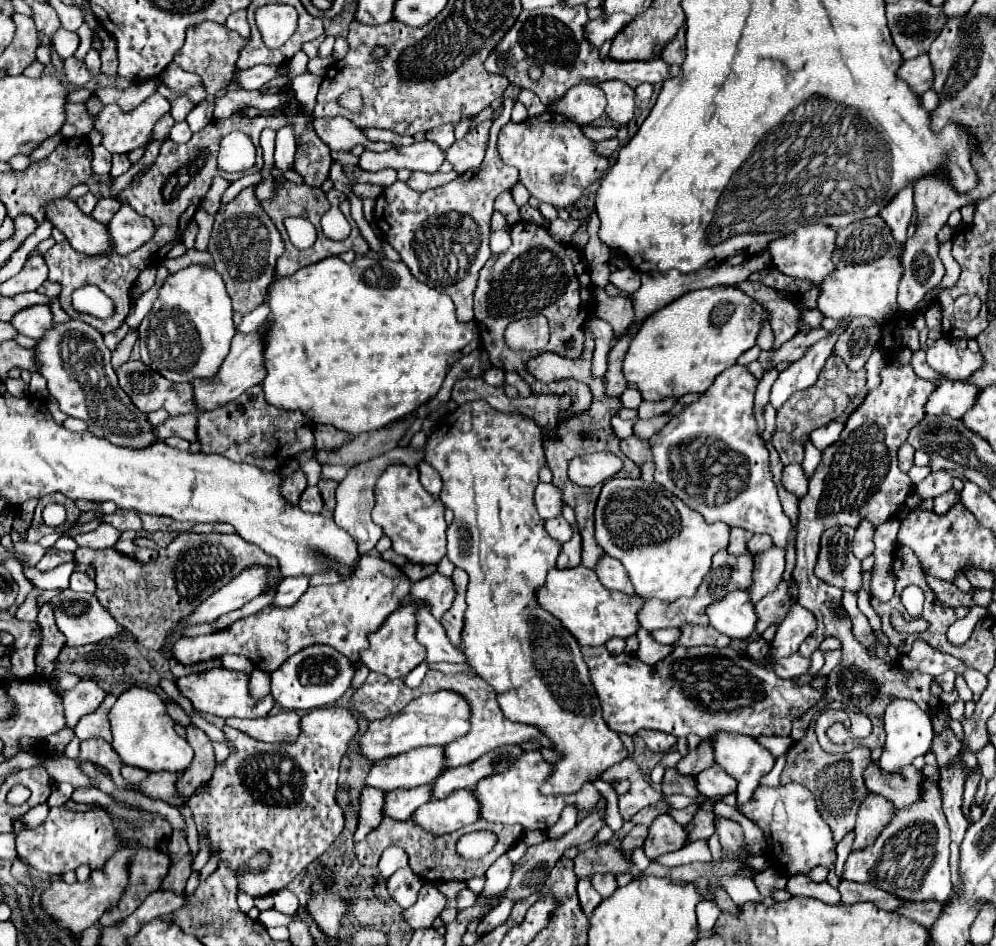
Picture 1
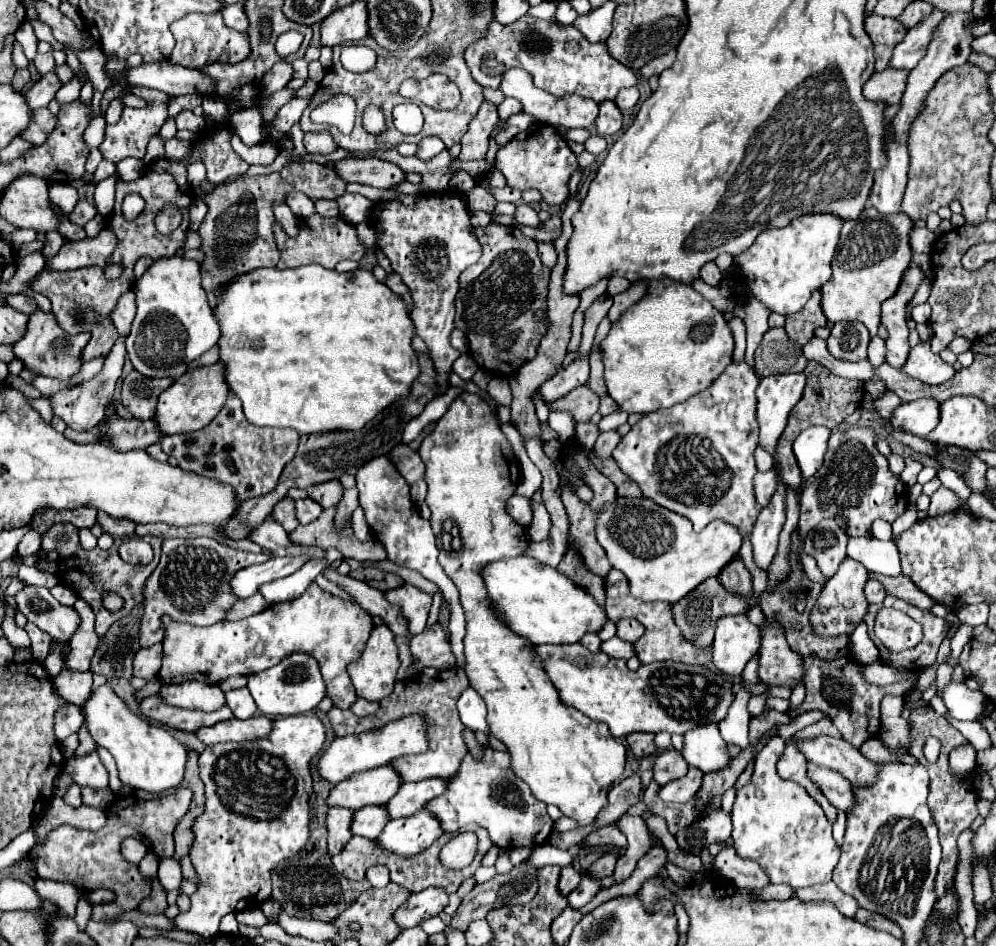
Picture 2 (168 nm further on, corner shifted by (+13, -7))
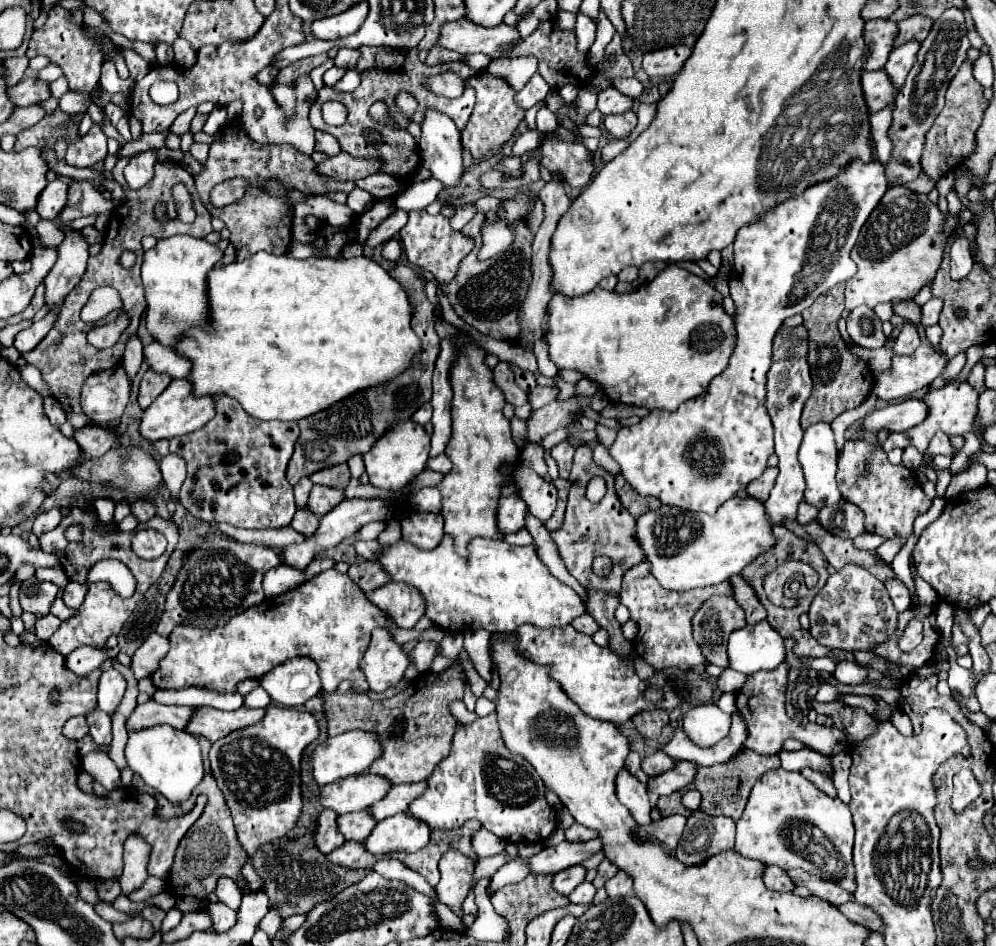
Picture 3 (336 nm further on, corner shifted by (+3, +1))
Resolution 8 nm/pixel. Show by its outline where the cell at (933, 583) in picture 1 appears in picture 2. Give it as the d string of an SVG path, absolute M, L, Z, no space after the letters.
M876 574L874 578L878 578L878 580L882 582L882 586L886 588L888 594L894 594L894 596L898 596L898 598L902 598L902 600L906 600L906 602L918 606L918 608L932 608L932 606L936 604L932 598L926 598L926 594L922 594L922 590L918 590L918 588L914 586L914 582L910 582L910 580L908 580L906 576L902 576L902 574L896 576L896 578Z

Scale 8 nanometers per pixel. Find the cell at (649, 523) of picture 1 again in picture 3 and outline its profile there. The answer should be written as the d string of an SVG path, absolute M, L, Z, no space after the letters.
M730 498L714 516L660 506L640 516L636 530L646 558L652 564L652 574L666 590L692 590L720 584L740 574L748 562L776 546L764 502L756 498Z

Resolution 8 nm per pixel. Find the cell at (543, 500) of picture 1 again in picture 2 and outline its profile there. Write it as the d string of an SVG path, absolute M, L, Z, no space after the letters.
M514 494L510 500L508 500L508 506L506 506L508 514L522 526L528 526L532 522L532 500L526 498L526 496L518 496Z

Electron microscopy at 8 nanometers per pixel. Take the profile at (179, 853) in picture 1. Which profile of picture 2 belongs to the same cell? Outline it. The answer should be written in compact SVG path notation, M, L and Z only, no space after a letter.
M158 876L152 880L152 892L148 898L144 898L138 906L138 910L142 914L164 914L164 910L168 908L168 902L166 902L166 890L164 886L160 884Z

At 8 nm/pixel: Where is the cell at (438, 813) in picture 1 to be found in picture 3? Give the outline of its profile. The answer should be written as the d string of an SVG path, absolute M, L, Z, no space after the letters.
M394 814L380 820L372 834L366 838L364 846L370 854L388 854L388 852L418 852L430 840L430 828L422 820L412 818L410 814Z

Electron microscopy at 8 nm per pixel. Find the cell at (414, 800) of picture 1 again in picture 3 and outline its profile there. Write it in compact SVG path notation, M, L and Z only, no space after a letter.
M360 810L360 812L338 816L336 824L338 824L338 830L344 836L344 840L364 842L368 838L368 834L372 832L372 828L376 826L376 820L372 820L368 816L370 816L368 810Z

